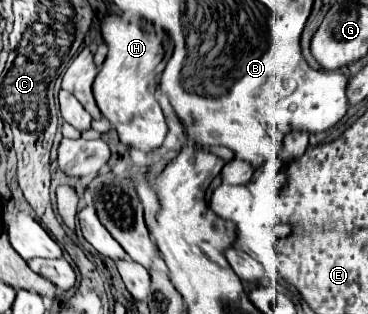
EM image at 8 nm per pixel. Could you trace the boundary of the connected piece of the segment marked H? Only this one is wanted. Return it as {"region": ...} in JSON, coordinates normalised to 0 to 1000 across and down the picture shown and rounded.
{"region":[[[285,54],[274,73],[280,124],[296,150],[296,175],[258,252],[253,303],[280,373],[313,404],[323,449],[345,468],[410,487],[438,468],[459,417],[448,366],[421,315],[421,213],[443,188],[443,105],[410,105],[399,80],[356,67],[356,54]]]}

